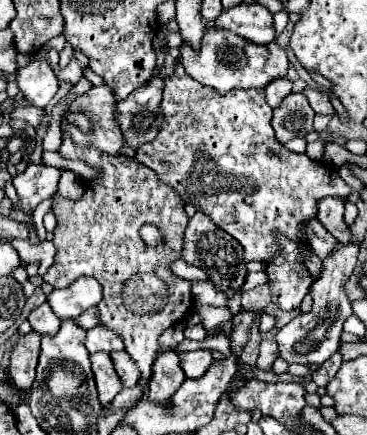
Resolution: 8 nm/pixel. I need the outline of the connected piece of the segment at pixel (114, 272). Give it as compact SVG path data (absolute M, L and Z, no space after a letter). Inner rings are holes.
M66 134L62 136L58 152L64 158L84 160L90 166L100 168L104 176L102 180L88 182L86 192L76 202L58 194L52 198L52 208L58 218L52 242L58 252L56 262L42 278L54 288L66 288L80 276L94 276L102 284L104 298L98 304L100 324L122 336L126 352L138 364L142 372L138 380L142 400L146 396L154 358L158 356L158 336L166 328L182 322L194 308L190 292L192 282L178 278L170 270L170 264L176 258L182 258L184 230L188 226L184 202L170 186L158 180L154 170L136 160L110 156L92 146L76 146ZM144 224L154 224L160 230L166 238L162 246L148 246L140 238L140 228Z

